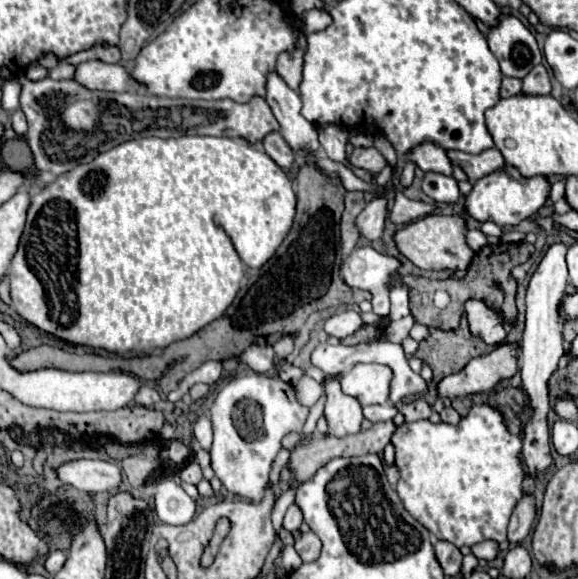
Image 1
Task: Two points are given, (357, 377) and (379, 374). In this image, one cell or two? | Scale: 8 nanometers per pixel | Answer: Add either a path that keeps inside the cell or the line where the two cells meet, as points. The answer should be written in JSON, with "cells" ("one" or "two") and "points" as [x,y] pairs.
{"cells":"one","points":[[368,377]]}

